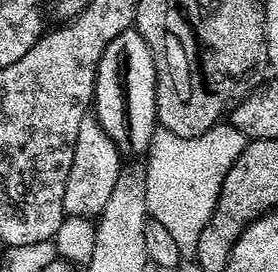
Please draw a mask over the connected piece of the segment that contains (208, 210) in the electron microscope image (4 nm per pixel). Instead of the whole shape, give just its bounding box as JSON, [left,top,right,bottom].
[144,124,248,256]

